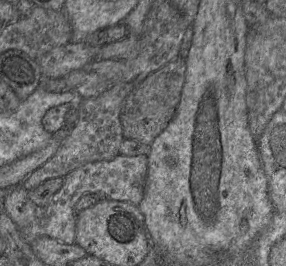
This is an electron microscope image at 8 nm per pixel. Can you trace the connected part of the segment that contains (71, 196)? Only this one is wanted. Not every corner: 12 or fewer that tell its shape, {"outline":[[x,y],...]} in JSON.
{"outline":[[119,154],[69,172],[44,209],[44,236],[76,244],[86,194],[138,206],[147,156]]}

